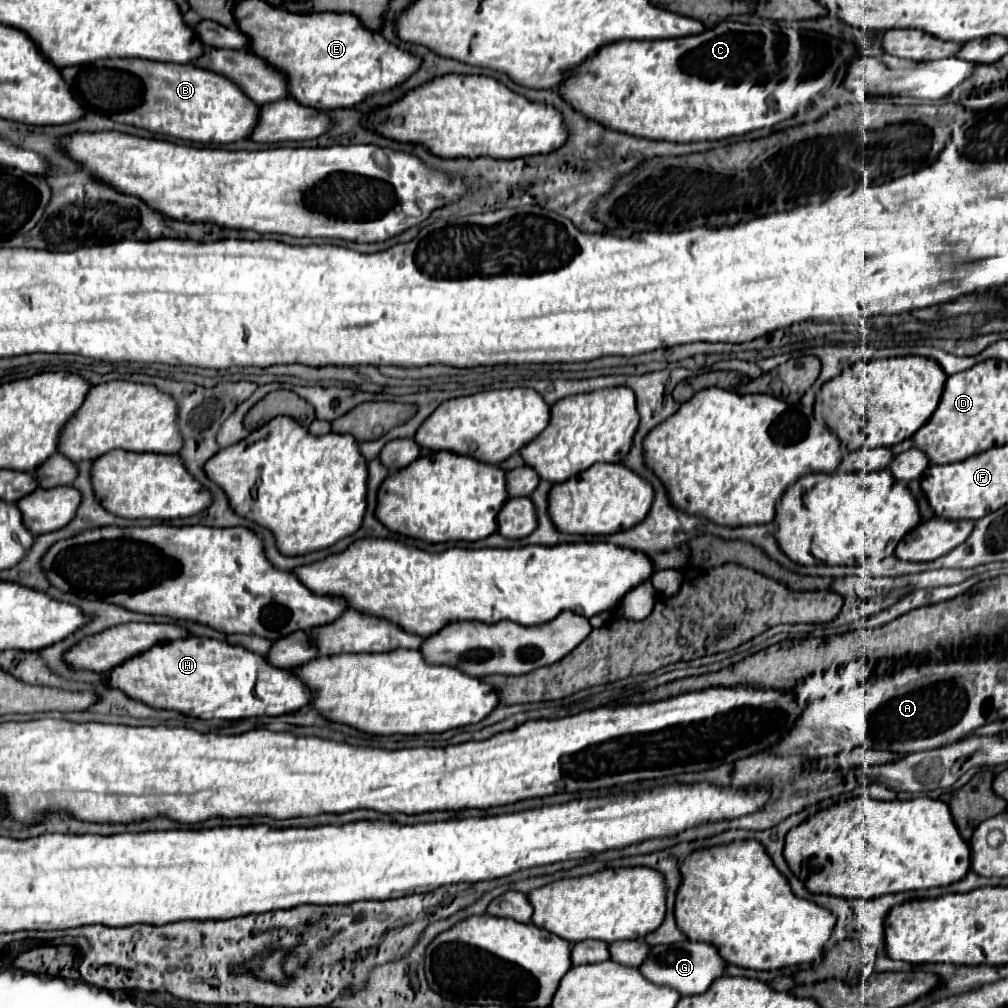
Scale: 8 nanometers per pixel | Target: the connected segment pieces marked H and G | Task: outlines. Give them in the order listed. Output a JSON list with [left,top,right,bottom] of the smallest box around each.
[[106,636,312,720],[638,940,726,996]]

